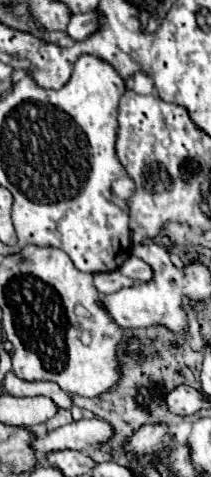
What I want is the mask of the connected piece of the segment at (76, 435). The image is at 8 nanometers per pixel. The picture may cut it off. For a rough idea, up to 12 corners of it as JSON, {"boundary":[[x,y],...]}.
{"boundary":[[101,418],[71,422],[35,438],[43,454],[67,448],[93,452],[113,428]]}

